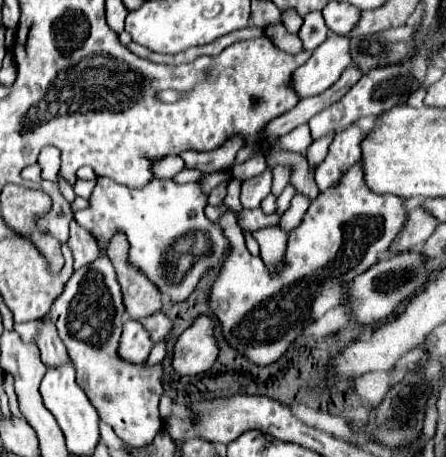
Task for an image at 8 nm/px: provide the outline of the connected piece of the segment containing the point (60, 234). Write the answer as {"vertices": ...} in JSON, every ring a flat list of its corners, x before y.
{"vertices":[[45,181,43,185,39,185,41,191,49,193,51,199,53,199,53,207,49,211,49,215,45,217,45,227,49,227,49,231,61,241,65,243,67,241,67,231,69,231,69,223,73,219,73,211,71,211,71,205,69,201,59,193,59,187,55,183,49,183]]}

